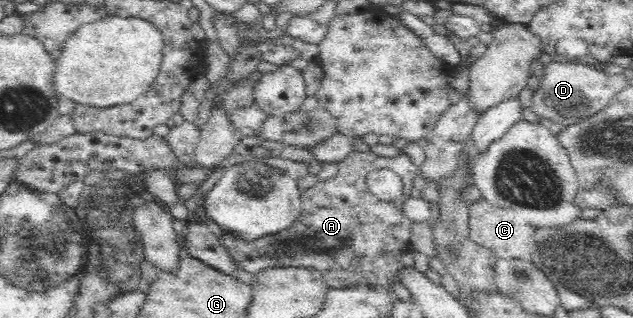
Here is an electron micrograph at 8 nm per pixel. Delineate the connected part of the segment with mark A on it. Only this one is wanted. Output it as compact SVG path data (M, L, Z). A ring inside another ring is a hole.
M371 151L350 153L338 163L338 172L333 178L318 181L302 192L301 214L289 228L255 240L238 239L225 232L217 239L229 253L237 271L256 274L270 268L313 268L322 274L330 288L390 290L391 284L402 282L401 252L409 248L413 224L413 220L404 213L404 204L410 199L409 188L419 170L409 154L383 158ZM382 168L393 170L403 181L404 190L395 200L381 200L368 189L369 173Z

